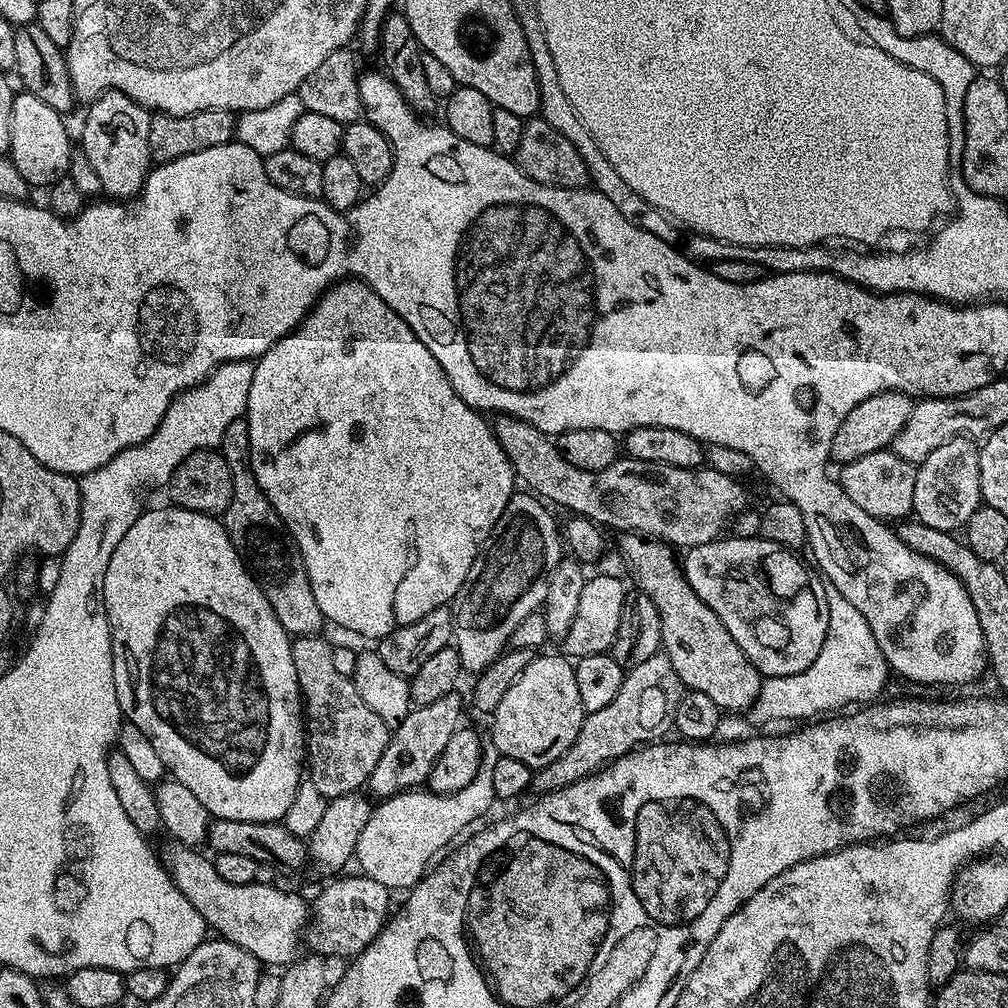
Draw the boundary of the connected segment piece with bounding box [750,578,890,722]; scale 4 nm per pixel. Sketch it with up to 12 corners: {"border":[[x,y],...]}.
{"border":[[822,579],[826,642],[761,683],[750,716],[808,722],[867,706],[890,669],[866,618]]}

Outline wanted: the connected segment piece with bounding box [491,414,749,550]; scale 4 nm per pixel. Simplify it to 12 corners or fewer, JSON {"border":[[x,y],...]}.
{"border":[[530,422],[491,426],[529,493],[687,550],[749,507],[709,466],[578,470]]}

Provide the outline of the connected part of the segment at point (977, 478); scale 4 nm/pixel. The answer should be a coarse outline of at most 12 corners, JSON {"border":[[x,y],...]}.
{"border":[[954,440],[917,467],[913,513],[943,532],[982,502],[981,468]]}

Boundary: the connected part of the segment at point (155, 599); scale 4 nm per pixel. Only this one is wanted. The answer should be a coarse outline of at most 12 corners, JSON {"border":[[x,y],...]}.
{"border":[[215,516],[110,554],[114,686],[167,775],[283,821],[292,640]]}

